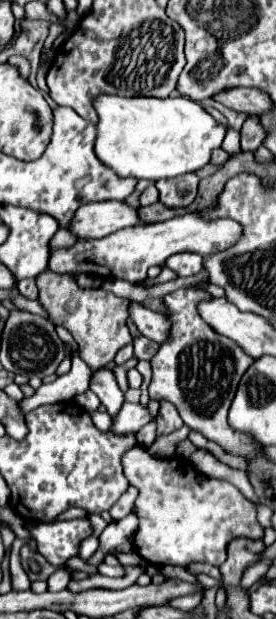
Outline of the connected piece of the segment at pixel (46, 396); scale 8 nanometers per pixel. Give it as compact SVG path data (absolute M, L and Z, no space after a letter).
M78 350L72 354L72 368L68 374L56 378L50 384L42 384L34 396L30 398L22 398L20 404L20 412L30 412L42 404L56 404L60 400L70 400L78 394L84 394L88 390L88 382L90 382L92 370L82 362L82 358L78 356Z

